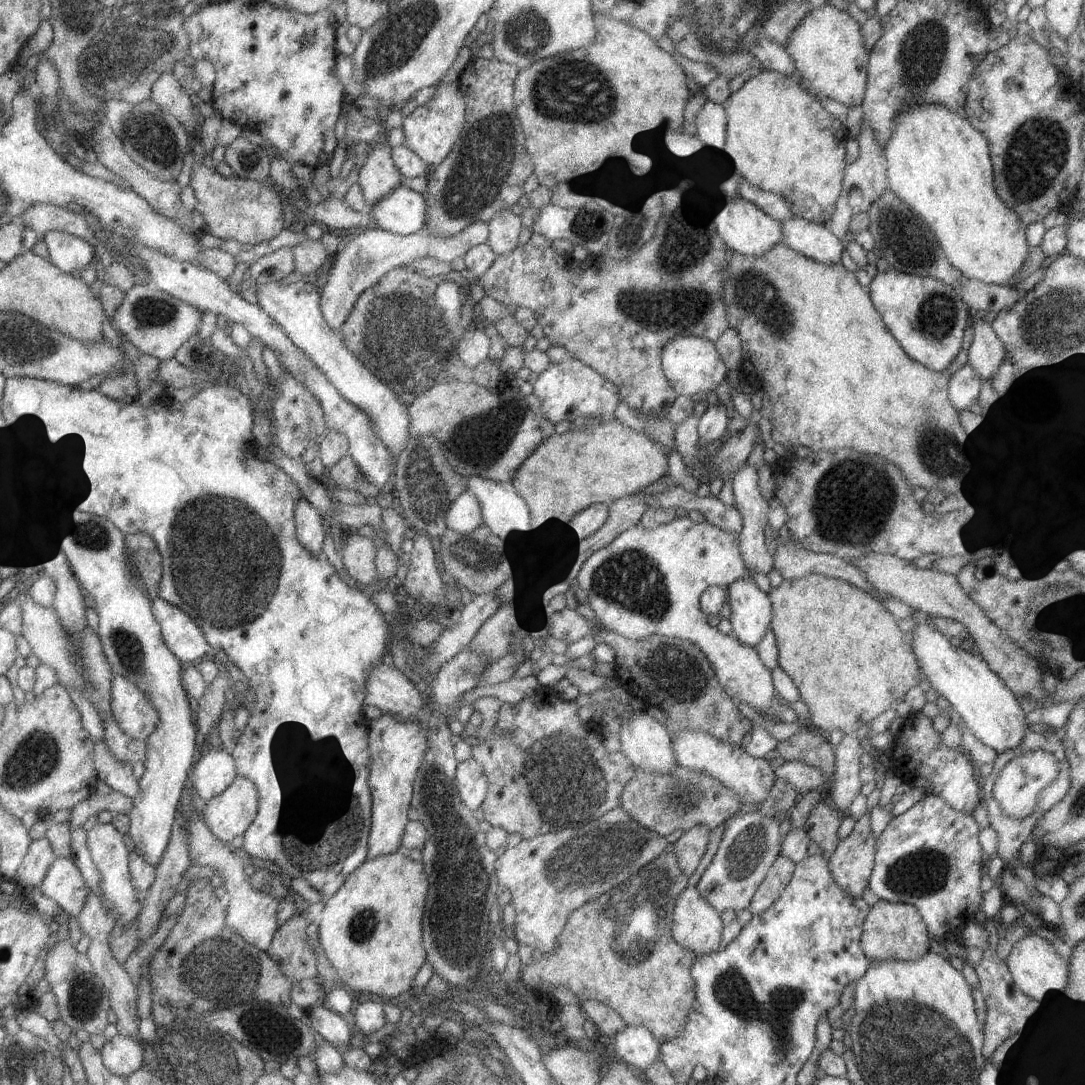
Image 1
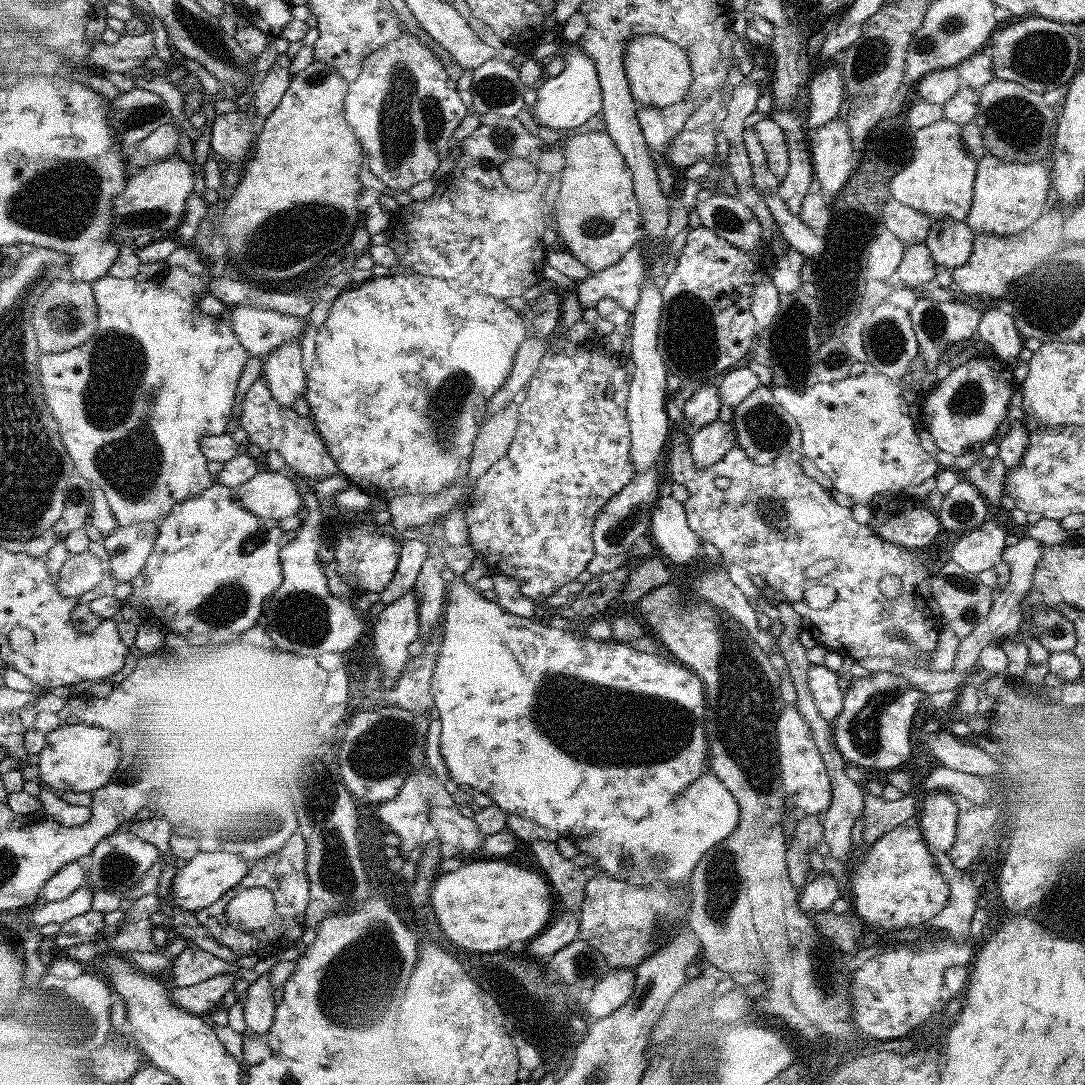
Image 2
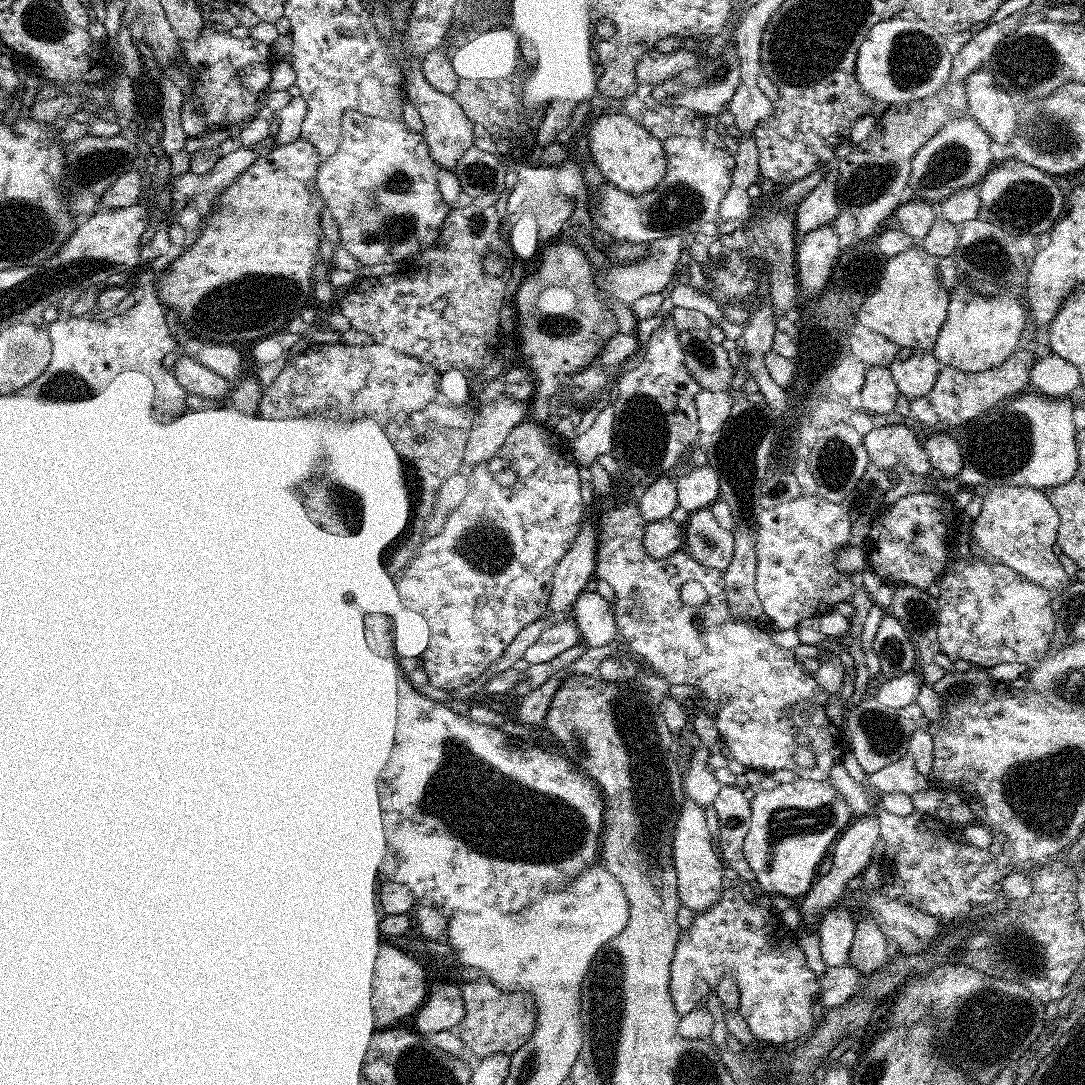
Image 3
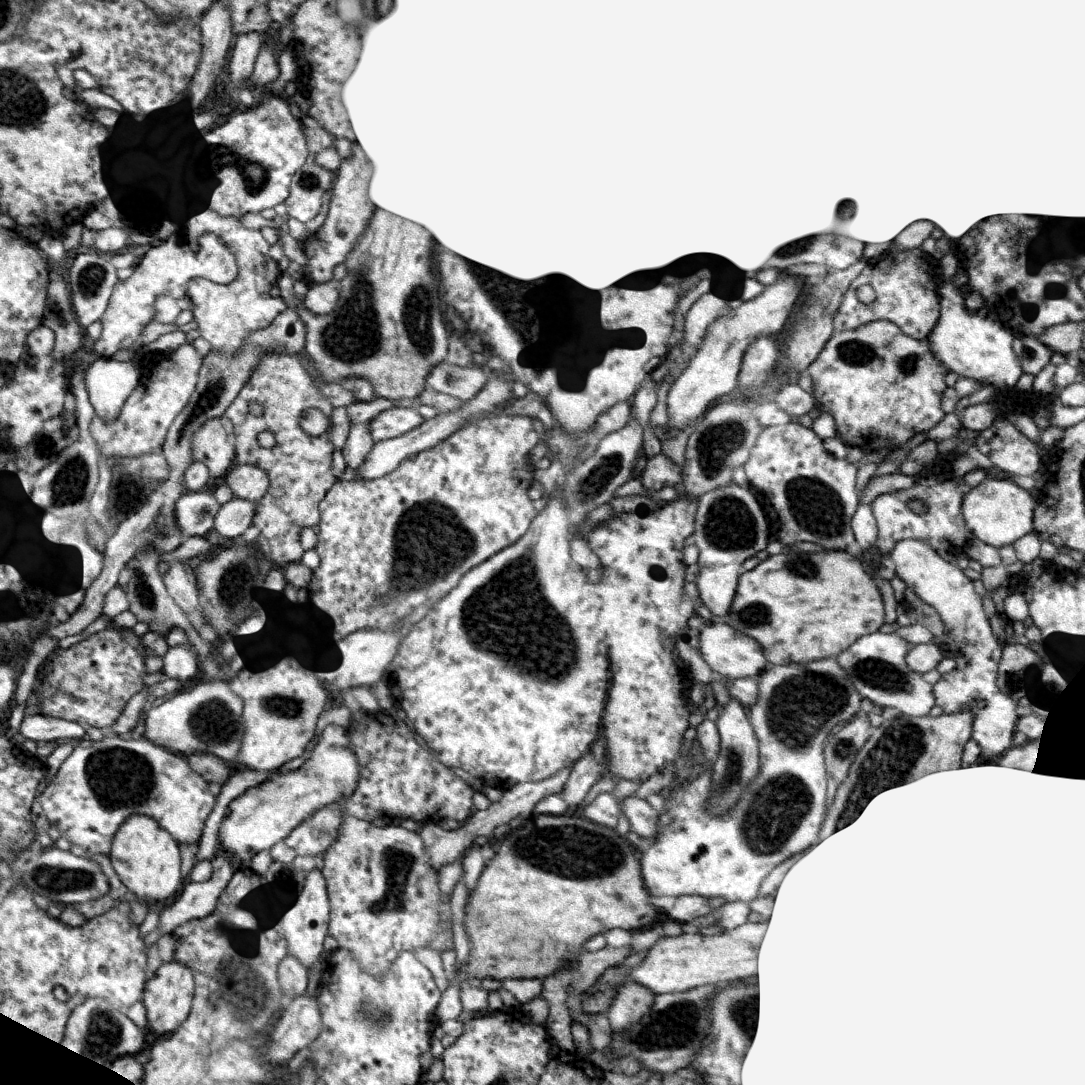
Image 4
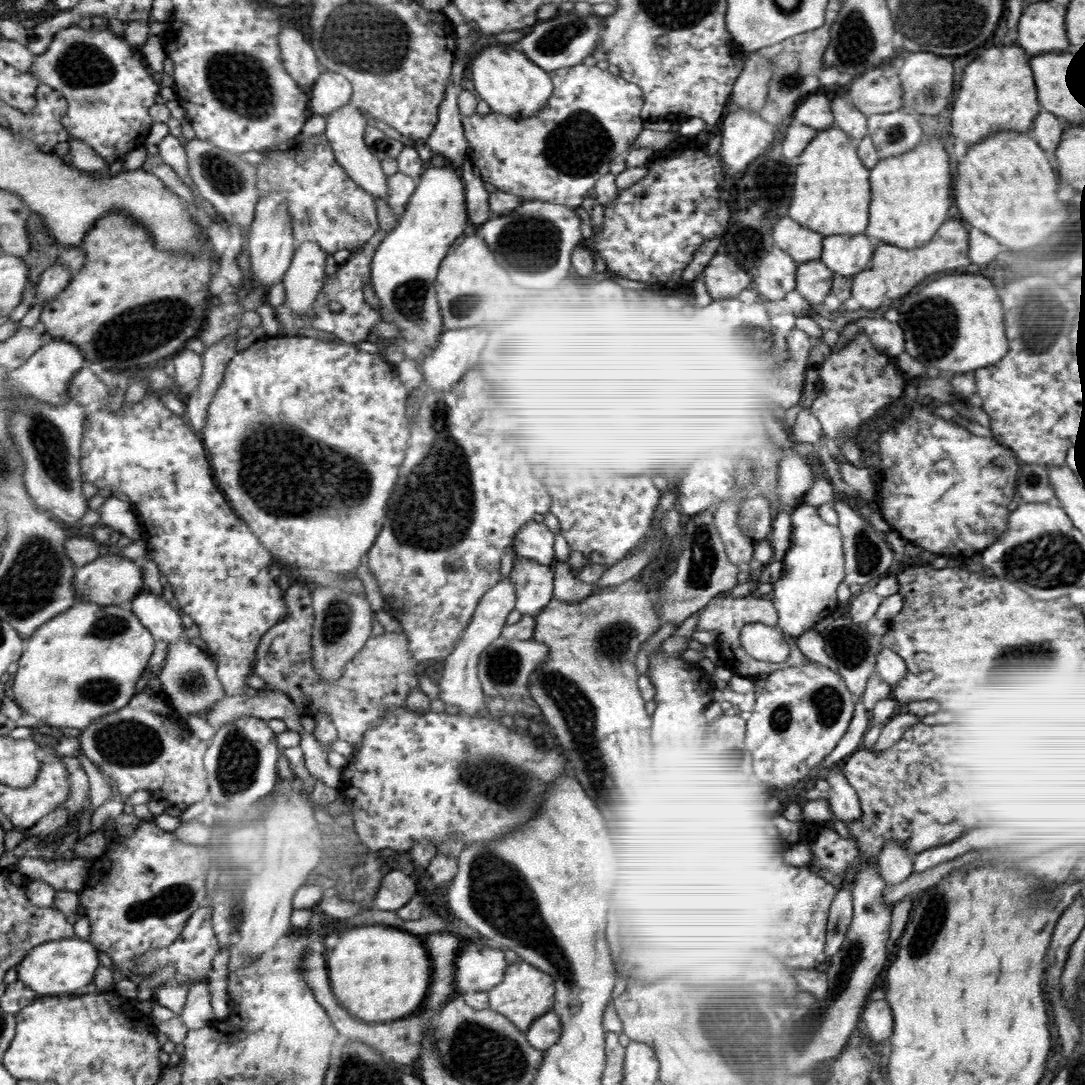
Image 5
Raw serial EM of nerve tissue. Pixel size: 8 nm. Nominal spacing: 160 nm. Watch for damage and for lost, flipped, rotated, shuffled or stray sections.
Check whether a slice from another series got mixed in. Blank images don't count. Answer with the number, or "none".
1

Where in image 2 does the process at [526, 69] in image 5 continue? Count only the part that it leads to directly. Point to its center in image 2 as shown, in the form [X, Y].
[659, 71]

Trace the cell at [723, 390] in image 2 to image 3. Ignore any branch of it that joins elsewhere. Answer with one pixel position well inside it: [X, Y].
[698, 490]

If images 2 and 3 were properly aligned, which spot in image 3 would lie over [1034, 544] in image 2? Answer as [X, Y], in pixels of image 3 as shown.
[956, 691]

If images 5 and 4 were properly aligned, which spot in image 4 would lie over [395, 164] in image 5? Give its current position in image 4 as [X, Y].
[284, 861]

